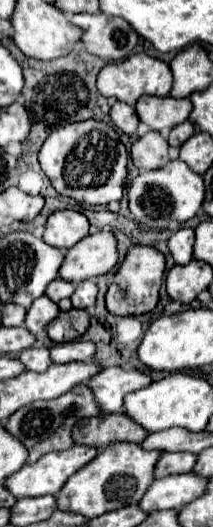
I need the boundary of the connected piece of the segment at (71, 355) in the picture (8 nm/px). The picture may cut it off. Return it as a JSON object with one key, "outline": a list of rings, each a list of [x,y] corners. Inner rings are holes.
{"outline":[[[74,340],[66,344],[58,344],[50,350],[52,364],[68,364],[68,362],[92,362],[96,346],[92,342]]]}

